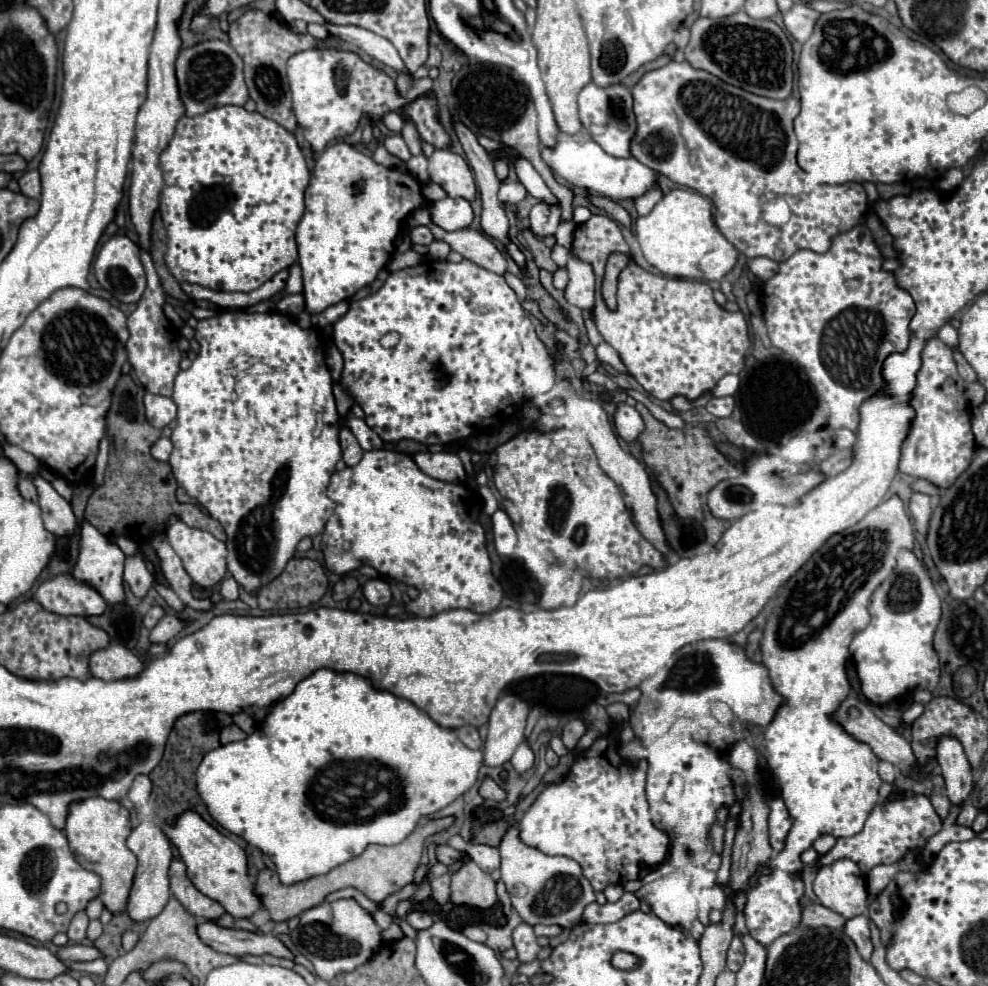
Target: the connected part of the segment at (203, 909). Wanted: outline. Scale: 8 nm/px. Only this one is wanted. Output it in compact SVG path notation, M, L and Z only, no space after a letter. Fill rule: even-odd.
M172 861L170 865L170 889L172 889L172 895L182 903L182 907L196 917L214 921L224 913L224 907L220 903L202 895L192 885L192 881L186 875L186 865L182 861Z

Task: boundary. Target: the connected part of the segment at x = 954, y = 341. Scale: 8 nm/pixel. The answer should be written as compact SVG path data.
M946 323L946 325L942 325L942 327L938 329L938 337L940 337L946 345L950 345L950 347L956 347L956 345L958 345L958 331L956 331L950 323Z

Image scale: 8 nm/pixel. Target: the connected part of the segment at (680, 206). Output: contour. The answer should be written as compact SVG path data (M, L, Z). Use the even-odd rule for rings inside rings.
M672 189L648 215L638 217L634 231L646 261L668 277L720 281L736 267L738 261L738 249L718 231L714 223L712 203L690 189Z

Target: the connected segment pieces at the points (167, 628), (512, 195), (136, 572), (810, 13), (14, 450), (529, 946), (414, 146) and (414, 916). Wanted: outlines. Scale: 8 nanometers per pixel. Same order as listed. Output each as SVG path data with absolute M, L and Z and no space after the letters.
M164 615L160 623L150 631L150 641L152 643L166 643L174 639L182 629L186 627L186 621L180 619L178 615Z
M502 183L498 191L498 199L502 203L520 203L526 197L526 189L520 183Z
M132 555L126 559L124 567L124 581L130 585L132 593L142 599L148 595L148 589L152 587L152 575L146 569L146 559L142 555Z
M796 3L788 13L784 13L784 25L796 41L804 43L814 33L818 17L820 17L820 13L814 11L812 7L808 7L804 3Z
M4 443L2 449L22 473L26 473L26 475L36 475L38 473L40 461L36 461L36 457L32 457L32 453L28 453L28 451L24 451L16 445L8 445L8 443Z
M520 923L514 929L514 947L518 951L518 961L528 963L536 959L536 953L540 951L540 945L536 943L534 929L528 923Z
M406 121L406 125L404 125L404 129L402 129L402 133L400 133L402 137L404 137L404 141L406 141L406 145L408 145L408 149L410 149L410 153L412 155L420 155L422 151L420 151L420 135L418 135L418 131L414 129L414 125L410 123L410 121Z
M410 911L410 913L406 915L406 921L408 921L416 931L428 929L428 927L434 923L434 919L432 919L428 913L424 913L424 911Z

